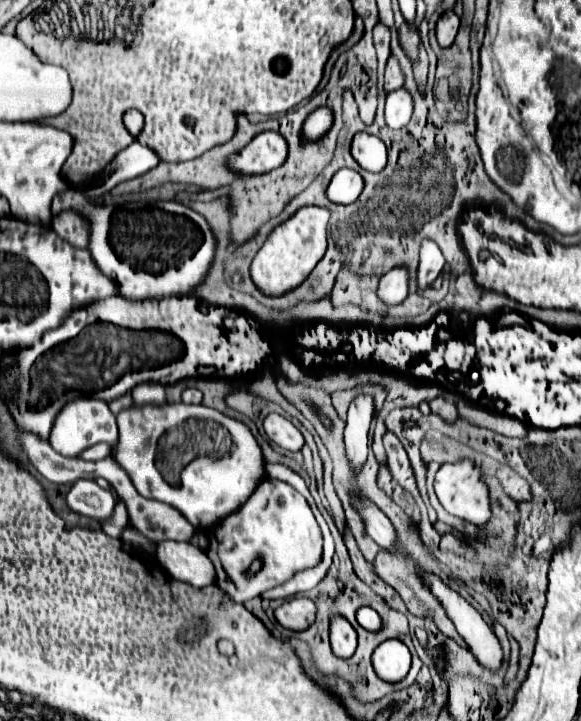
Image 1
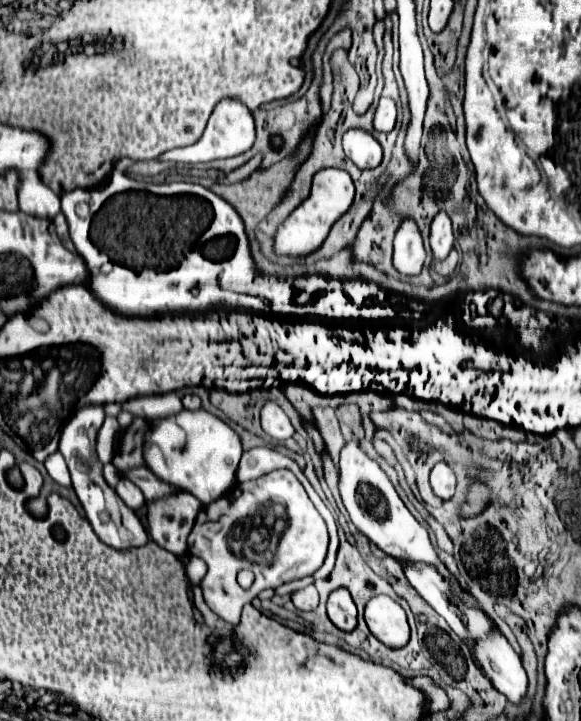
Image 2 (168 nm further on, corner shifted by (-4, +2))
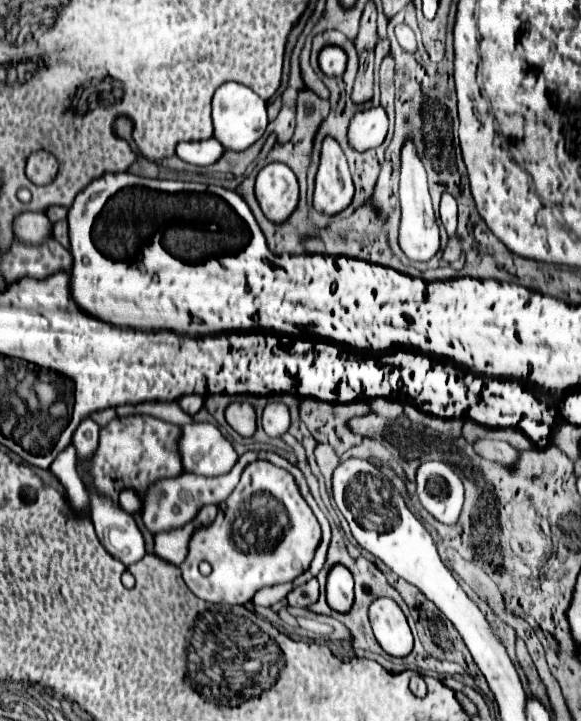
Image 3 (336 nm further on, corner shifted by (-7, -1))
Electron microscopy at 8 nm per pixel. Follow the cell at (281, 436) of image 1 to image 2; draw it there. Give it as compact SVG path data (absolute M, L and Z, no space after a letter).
M267 402L263 406L261 426L273 440L279 440L279 442L283 442L295 434L295 428L291 426L287 414L275 402Z

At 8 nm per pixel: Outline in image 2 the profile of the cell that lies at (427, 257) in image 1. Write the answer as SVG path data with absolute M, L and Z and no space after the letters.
M439 212L433 222L431 222L431 234L429 234L429 244L433 252L433 260L445 260L453 248L453 230L451 230L451 220L447 214Z

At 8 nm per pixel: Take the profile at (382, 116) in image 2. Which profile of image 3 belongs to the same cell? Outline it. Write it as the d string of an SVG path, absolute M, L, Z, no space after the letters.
M382 107L356 113L348 125L348 143L354 151L368 151L382 145L388 131L388 117Z

